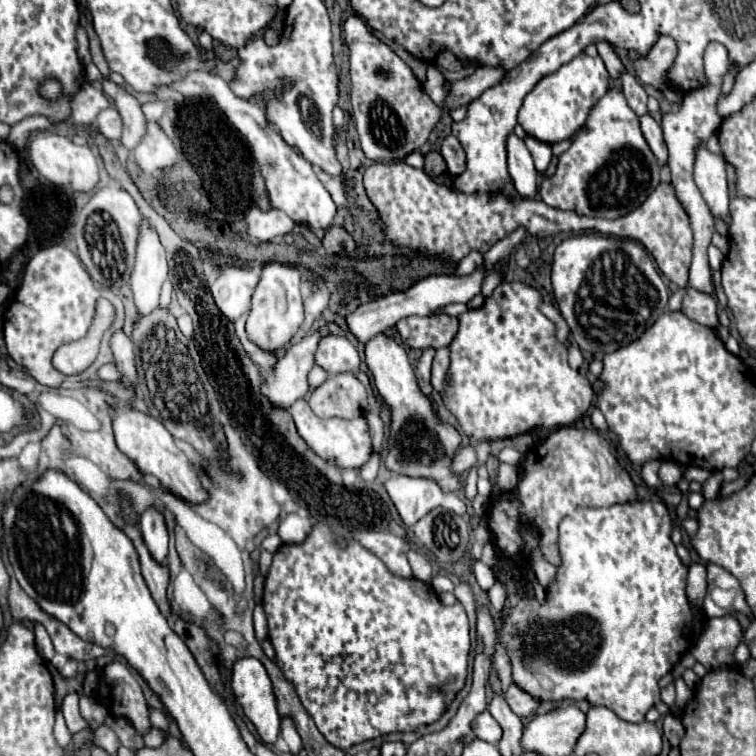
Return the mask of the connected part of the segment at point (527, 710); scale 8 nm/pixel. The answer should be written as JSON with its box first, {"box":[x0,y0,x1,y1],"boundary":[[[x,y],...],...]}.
{"box":[504,683,540,717],"boundary":[[[512,683],[512,685],[508,687],[508,691],[504,693],[504,697],[506,697],[510,709],[512,709],[518,717],[530,717],[530,715],[538,709],[538,705],[540,705],[538,699],[534,699],[530,693],[522,691],[516,683]]]}

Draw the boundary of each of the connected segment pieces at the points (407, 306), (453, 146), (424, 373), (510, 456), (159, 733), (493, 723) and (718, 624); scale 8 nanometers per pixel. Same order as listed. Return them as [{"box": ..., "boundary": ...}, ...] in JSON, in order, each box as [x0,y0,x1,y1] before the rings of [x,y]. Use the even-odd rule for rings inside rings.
[{"box":[346,265,488,343],"boundary":[[[480,265],[470,275],[462,275],[462,277],[460,275],[430,275],[426,279],[420,279],[406,291],[398,291],[398,293],[390,293],[382,299],[374,299],[370,303],[360,305],[352,313],[348,313],[346,315],[348,331],[360,343],[366,343],[380,331],[386,331],[388,325],[396,325],[402,319],[402,315],[426,315],[428,317],[428,315],[434,315],[436,311],[444,309],[448,303],[458,303],[458,299],[466,299],[466,303],[468,303],[474,295],[480,293],[480,287],[482,287],[486,275],[488,275],[488,269],[484,265]]]},{"box":[440,135,466,175],"boundary":[[[450,135],[450,137],[444,139],[440,153],[442,153],[444,161],[446,161],[448,173],[462,175],[462,171],[466,169],[466,153],[462,151],[462,145],[458,143],[458,139],[454,135]]]},{"box":[416,349,438,417],"boundary":[[[432,349],[432,351],[424,351],[424,359],[418,359],[418,365],[416,365],[416,379],[418,379],[418,387],[420,387],[420,391],[430,399],[430,403],[432,403],[432,409],[434,409],[434,413],[436,413],[436,417],[438,417],[438,405],[436,405],[436,401],[434,401],[434,397],[432,397],[432,387],[430,387],[430,367],[432,367],[432,359],[434,359],[434,353],[436,353],[436,349]]]},{"box":[498,447,522,465],"boundary":[[[504,447],[504,449],[500,451],[500,455],[498,455],[500,461],[510,463],[510,465],[518,465],[518,463],[520,463],[520,457],[522,457],[522,453],[516,451],[516,449],[512,449],[512,447]]]},{"box":[144,727,166,747],"boundary":[[[150,727],[150,731],[144,735],[146,747],[160,747],[164,741],[166,741],[166,733],[156,727]]]},{"box":[472,713,502,743],"boundary":[[[480,713],[474,721],[472,721],[472,729],[474,729],[474,735],[482,741],[488,741],[488,743],[498,743],[502,739],[502,727],[498,725],[498,721],[488,713]]]},{"box":[690,615,742,671],"boundary":[[[734,615],[714,617],[708,619],[704,633],[698,637],[690,653],[708,671],[720,669],[722,663],[728,663],[732,659],[732,653],[740,641],[742,641],[742,627]]]}]

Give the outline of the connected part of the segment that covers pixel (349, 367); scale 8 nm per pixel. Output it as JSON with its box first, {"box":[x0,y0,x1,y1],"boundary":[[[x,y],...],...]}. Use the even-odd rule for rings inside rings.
{"box":[316,333,360,375],"boundary":[[[326,333],[322,335],[316,349],[316,365],[332,375],[352,373],[352,371],[358,371],[360,357],[356,347],[346,337]]]}

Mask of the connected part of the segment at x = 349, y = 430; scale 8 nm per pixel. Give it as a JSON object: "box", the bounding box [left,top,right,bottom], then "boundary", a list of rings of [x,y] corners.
{"box":[290,399,372,469],"boundary":[[[298,399],[290,407],[290,415],[296,423],[296,429],[298,429],[300,437],[324,461],[332,461],[336,467],[358,469],[370,459],[370,455],[372,455],[372,437],[370,437],[368,423],[366,423],[364,417],[358,417],[358,419],[322,419],[322,417],[316,417],[312,413],[310,405],[304,399]]]}

